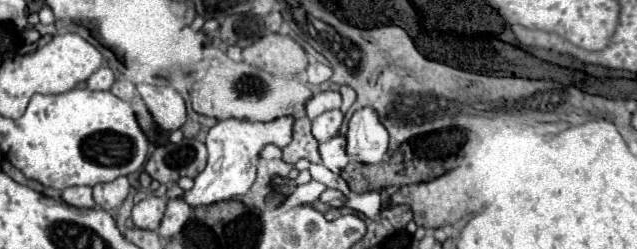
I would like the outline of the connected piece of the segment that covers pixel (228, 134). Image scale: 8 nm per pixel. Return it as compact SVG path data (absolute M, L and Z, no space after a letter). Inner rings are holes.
M277 118L273 122L241 122L241 120L221 120L217 122L209 134L207 134L207 150L209 150L209 160L203 172L195 176L195 184L191 190L185 190L181 194L181 200L185 200L191 208L197 206L209 206L215 202L231 200L237 196L243 196L249 192L249 188L255 182L255 172L257 172L257 160L259 152L263 150L265 144L277 144L279 148L287 146L291 142L291 128L293 128L293 118Z

